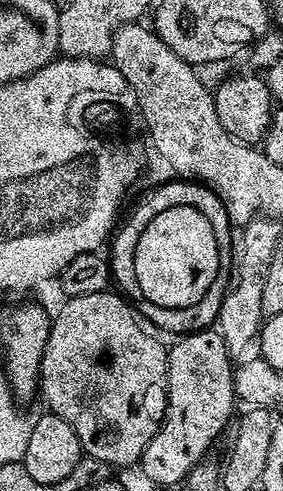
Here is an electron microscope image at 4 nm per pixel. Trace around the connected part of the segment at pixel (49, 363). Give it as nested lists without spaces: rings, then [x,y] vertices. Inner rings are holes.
[[[107,292],[105,294],[97,294],[96,296],[76,296],[75,298],[66,298],[63,303],[63,306],[58,310],[58,314],[56,310],[56,313],[53,315],[50,331],[48,332],[48,344],[44,348],[44,356],[42,357],[40,398],[46,401],[45,409],[51,414],[60,416],[60,420],[64,420],[64,424],[72,424],[72,432],[76,432],[85,457],[104,460],[104,464],[108,464],[111,468],[130,466],[133,462],[134,465],[141,463],[144,448],[148,448],[152,436],[156,436],[156,432],[162,427],[162,418],[166,414],[167,347],[165,345],[162,347],[149,334],[151,331],[140,321],[135,307],[121,293]]]

